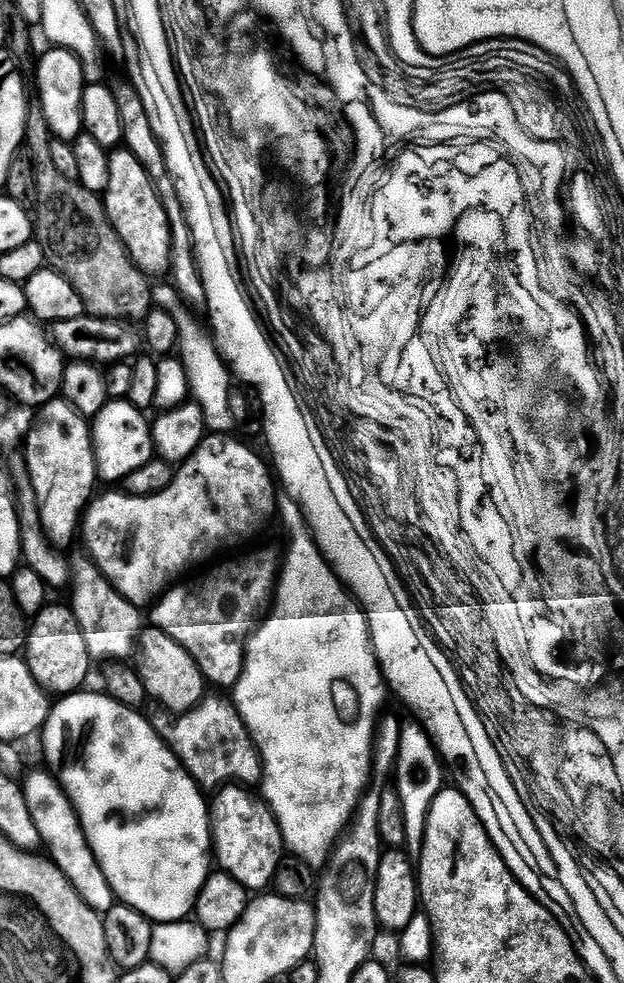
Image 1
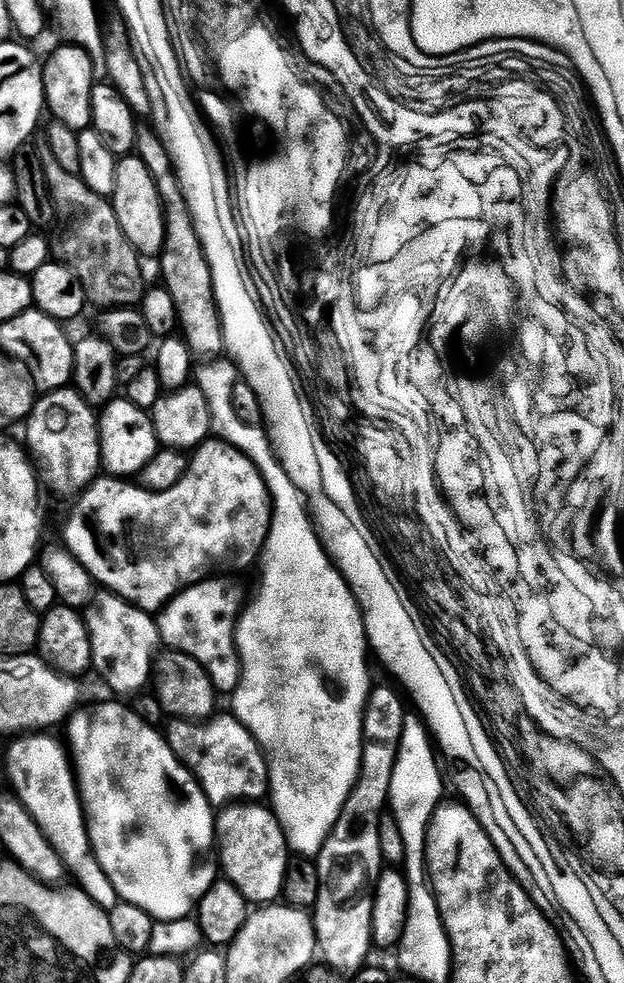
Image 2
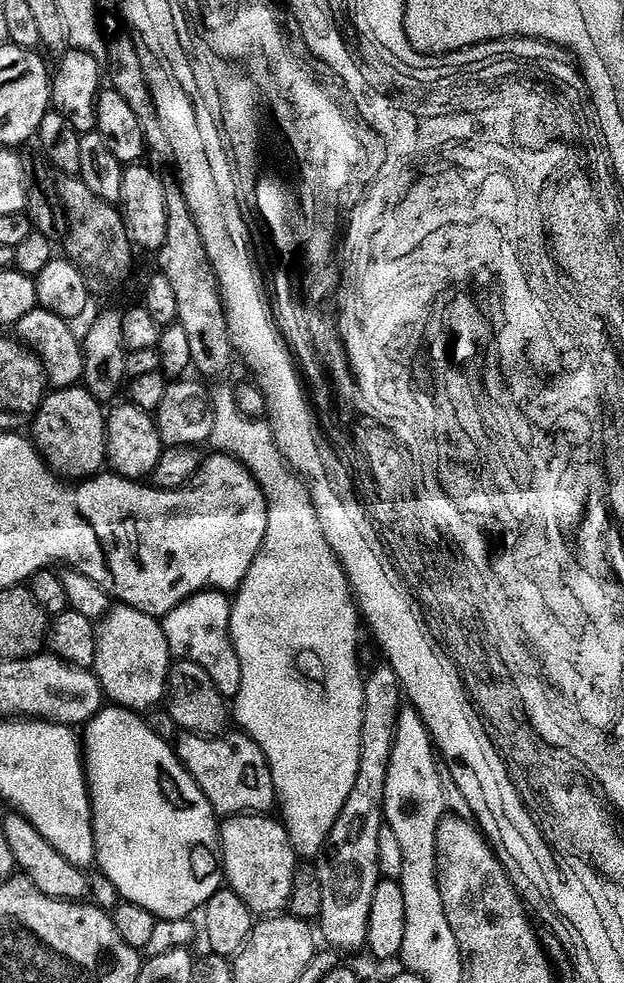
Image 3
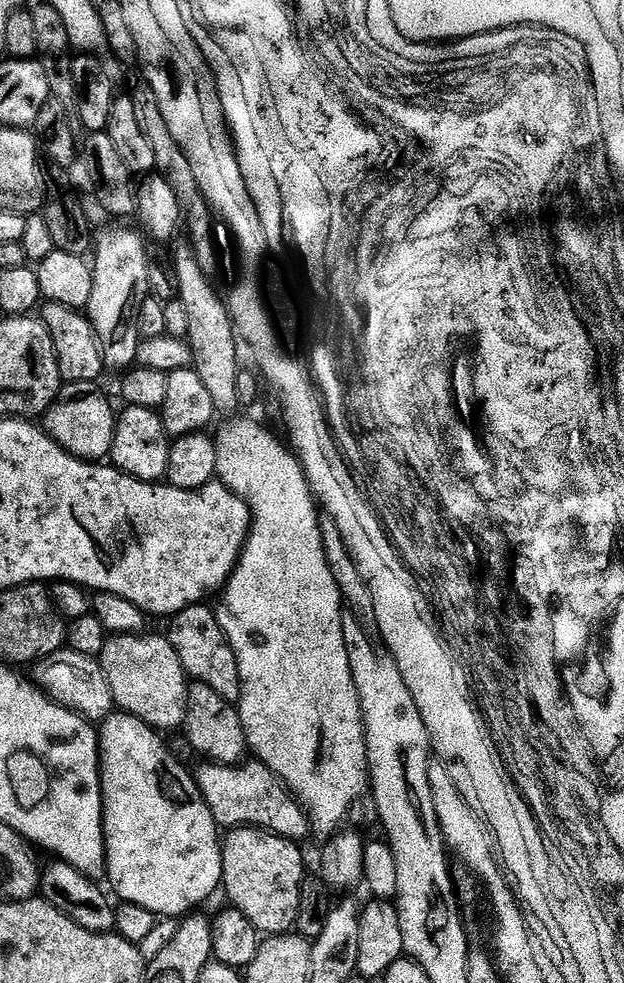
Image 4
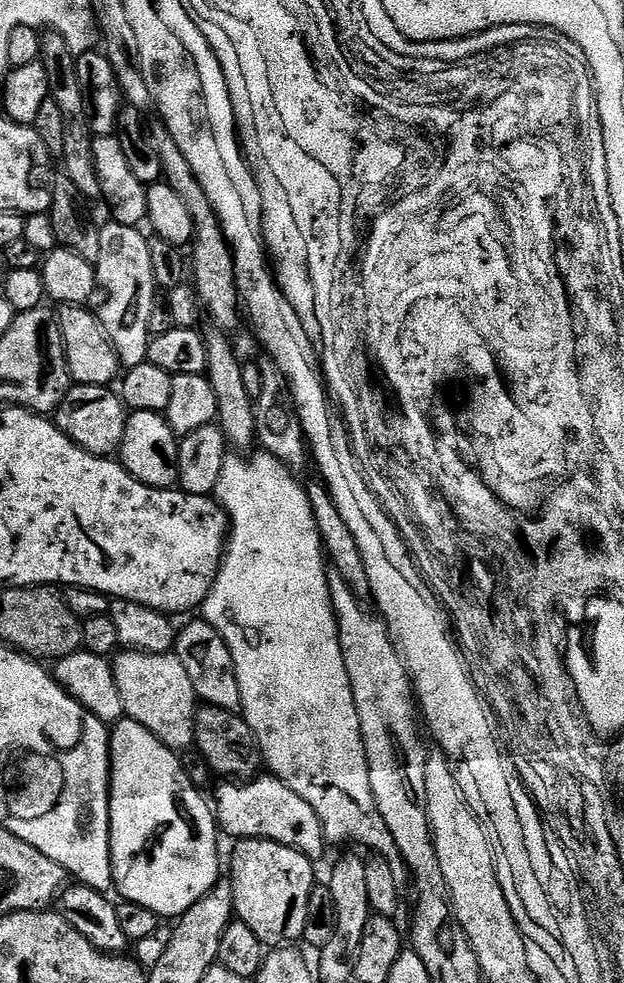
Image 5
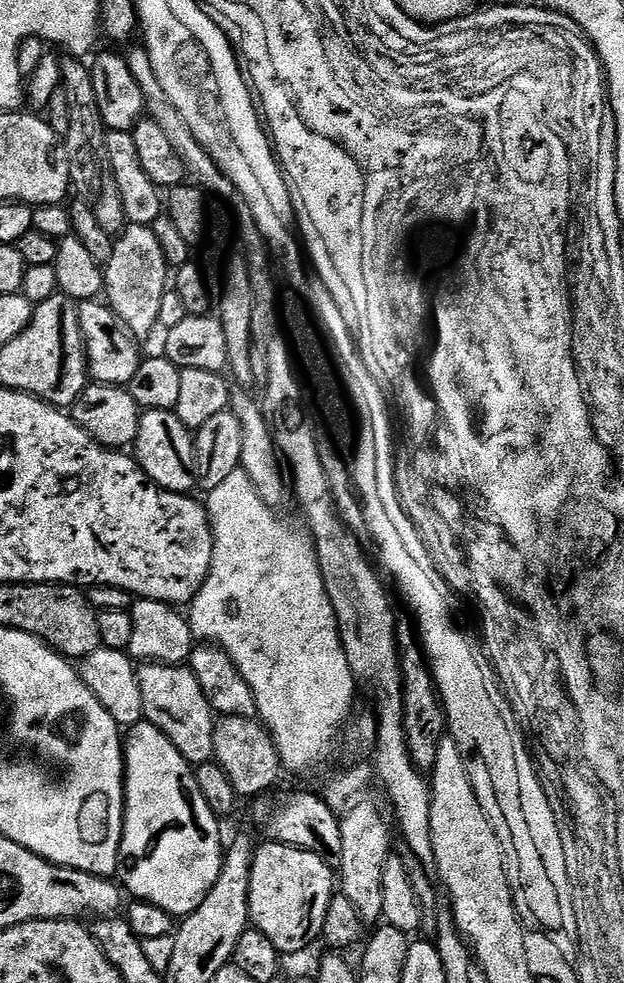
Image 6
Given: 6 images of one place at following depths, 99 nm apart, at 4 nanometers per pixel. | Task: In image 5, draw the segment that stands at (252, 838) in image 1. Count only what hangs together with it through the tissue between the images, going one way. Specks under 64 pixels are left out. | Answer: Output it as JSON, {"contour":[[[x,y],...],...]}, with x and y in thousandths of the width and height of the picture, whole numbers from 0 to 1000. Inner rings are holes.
{"contour":[[[385,855],[380,858],[380,863],[372,867],[372,888],[369,894],[372,897],[372,908],[375,909],[375,922],[378,927],[375,929],[377,935],[386,936],[394,942],[401,942],[401,946],[407,946],[407,950],[413,950],[417,957],[426,962],[462,962],[470,958],[479,957],[486,953],[490,946],[490,938],[494,937],[494,923],[497,922],[497,914],[500,913],[502,903],[508,902],[506,898],[506,884],[502,876],[494,872],[486,871],[478,865],[471,865],[465,861],[452,861],[438,855]]]}

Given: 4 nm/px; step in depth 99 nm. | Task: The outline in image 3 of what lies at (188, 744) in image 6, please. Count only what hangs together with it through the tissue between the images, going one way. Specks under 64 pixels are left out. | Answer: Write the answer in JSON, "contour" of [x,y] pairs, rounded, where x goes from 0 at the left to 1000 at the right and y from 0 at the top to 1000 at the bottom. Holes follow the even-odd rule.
{"contour":[[[186,616],[159,632],[151,683],[162,702],[181,717],[220,726],[236,725],[236,720],[250,720],[255,716],[258,719],[269,707],[269,681],[277,674],[263,636],[252,628],[204,616]]]}

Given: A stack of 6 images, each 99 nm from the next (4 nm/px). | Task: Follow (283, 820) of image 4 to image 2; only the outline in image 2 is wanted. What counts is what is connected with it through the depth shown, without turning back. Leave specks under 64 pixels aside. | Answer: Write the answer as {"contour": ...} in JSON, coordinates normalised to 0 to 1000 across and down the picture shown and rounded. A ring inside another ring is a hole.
{"contour":[[[341,727],[325,734],[271,731],[266,744],[269,758],[295,780],[303,781],[308,790],[319,796],[321,803],[343,820],[421,815],[433,806],[429,774],[423,772],[423,764],[377,727],[353,727]]]}

